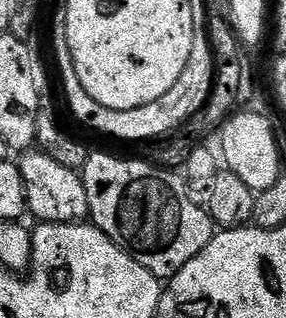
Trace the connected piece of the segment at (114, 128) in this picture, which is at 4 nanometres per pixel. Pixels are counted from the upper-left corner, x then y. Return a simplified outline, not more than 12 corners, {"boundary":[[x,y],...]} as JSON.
{"boundary":[[198,31],[180,79],[133,113],[84,110],[114,141],[181,130],[210,98],[214,56]]}

